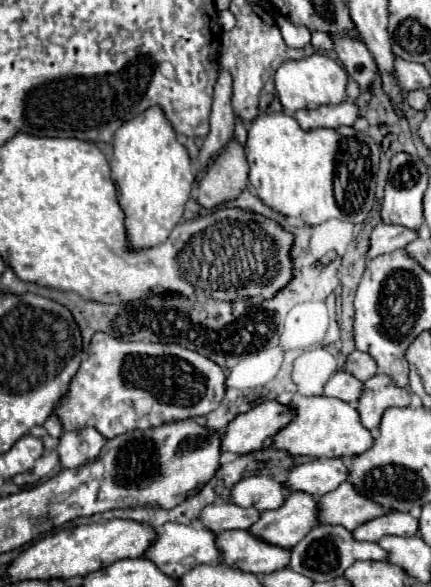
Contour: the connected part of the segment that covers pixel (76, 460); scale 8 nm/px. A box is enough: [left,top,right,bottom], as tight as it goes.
[56,428,106,468]

